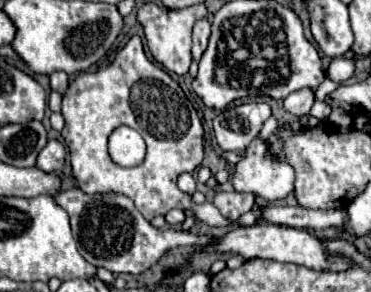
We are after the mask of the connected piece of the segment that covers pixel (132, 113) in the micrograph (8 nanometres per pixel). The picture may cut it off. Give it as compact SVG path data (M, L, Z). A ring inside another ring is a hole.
M134 35L116 55L114 63L110 63L104 69L98 69L96 73L78 73L76 79L68 85L64 99L62 99L62 115L66 119L66 125L62 129L62 139L70 151L70 163L72 163L72 173L78 181L78 187L88 193L122 193L126 197L130 197L134 201L134 205L138 207L138 211L152 221L156 215L166 215L170 209L184 209L184 211L192 211L194 203L190 201L190 195L182 193L176 185L178 177L182 173L194 173L202 161L204 161L204 129L200 123L200 117L196 113L196 109L190 105L190 101L186 99L184 91L180 89L180 85L156 63L152 63L144 49L142 49L142 41L138 35ZM116 125L128 125L132 129L136 129L146 145L148 145L148 153L142 165L138 167L120 167L110 159L108 153L108 137L112 133L112 129L116 129Z

